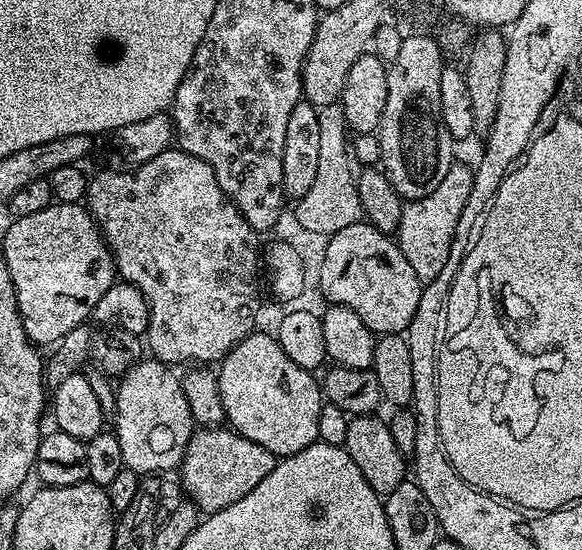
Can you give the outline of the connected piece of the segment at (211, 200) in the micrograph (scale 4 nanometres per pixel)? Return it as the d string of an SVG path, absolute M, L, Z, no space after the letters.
M167 149L150 161L145 161L144 164L122 170L124 171L102 171L95 179L93 176L86 188L84 203L90 216L102 230L102 235L110 246L110 252L114 254L114 266L121 282L131 283L136 289L140 289L140 293L146 299L150 310L150 325L146 328L144 336L145 346L153 358L167 365L175 365L174 363L217 365L241 339L248 337L255 330L256 309L260 302L260 295L258 295L258 283L260 287L259 232L254 231L252 225L248 225L248 221L238 212L234 202L224 193L224 189L220 189L220 181L216 181L216 173L212 165L200 161L200 157L192 157L187 151Z

